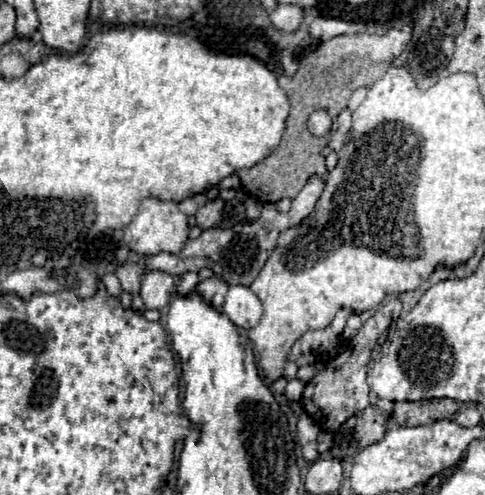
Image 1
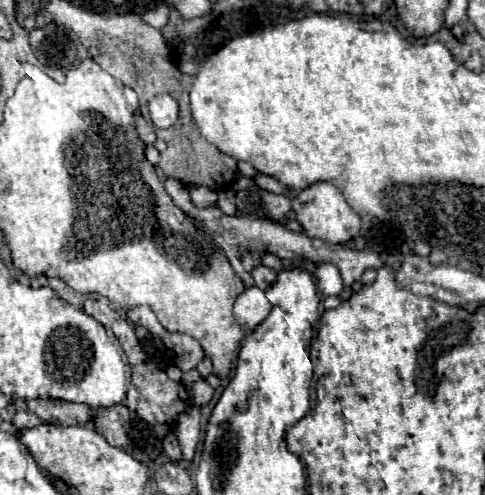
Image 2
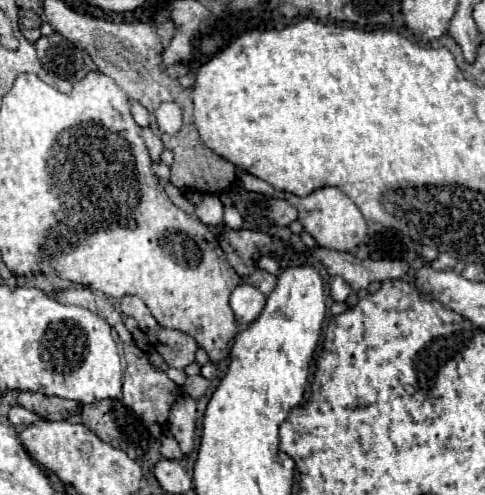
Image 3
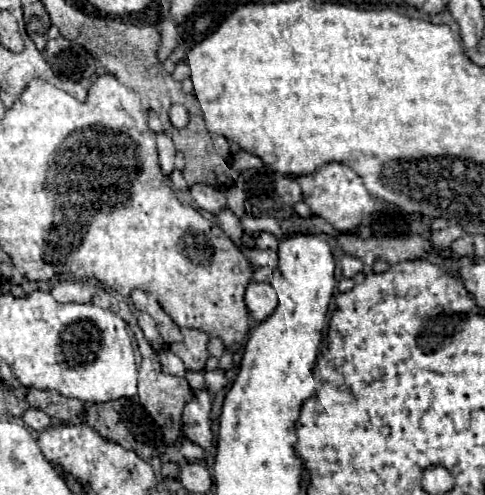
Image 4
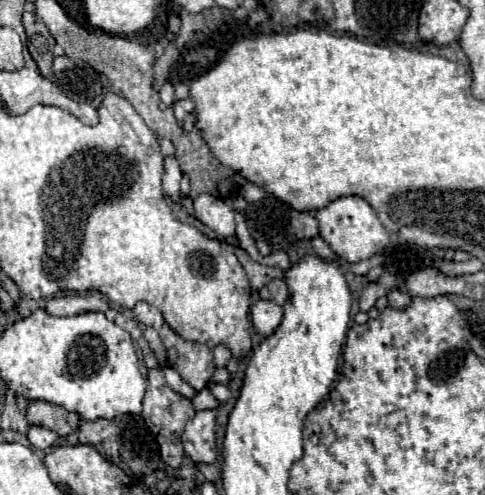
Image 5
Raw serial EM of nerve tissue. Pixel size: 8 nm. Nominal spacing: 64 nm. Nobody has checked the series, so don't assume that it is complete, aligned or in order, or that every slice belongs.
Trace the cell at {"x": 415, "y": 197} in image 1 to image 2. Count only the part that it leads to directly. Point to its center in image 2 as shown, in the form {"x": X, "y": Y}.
{"x": 69, "y": 179}

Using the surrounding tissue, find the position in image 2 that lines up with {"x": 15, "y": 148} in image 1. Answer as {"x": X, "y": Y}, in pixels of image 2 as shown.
{"x": 468, "y": 137}

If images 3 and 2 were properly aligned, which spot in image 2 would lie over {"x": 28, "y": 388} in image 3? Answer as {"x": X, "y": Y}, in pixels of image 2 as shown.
{"x": 33, "y": 394}

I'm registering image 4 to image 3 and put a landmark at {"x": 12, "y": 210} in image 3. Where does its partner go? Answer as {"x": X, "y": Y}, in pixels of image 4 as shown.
{"x": 24, "y": 210}

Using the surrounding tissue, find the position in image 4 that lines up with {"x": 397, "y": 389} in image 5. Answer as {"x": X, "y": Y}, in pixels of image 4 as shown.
{"x": 384, "y": 356}

